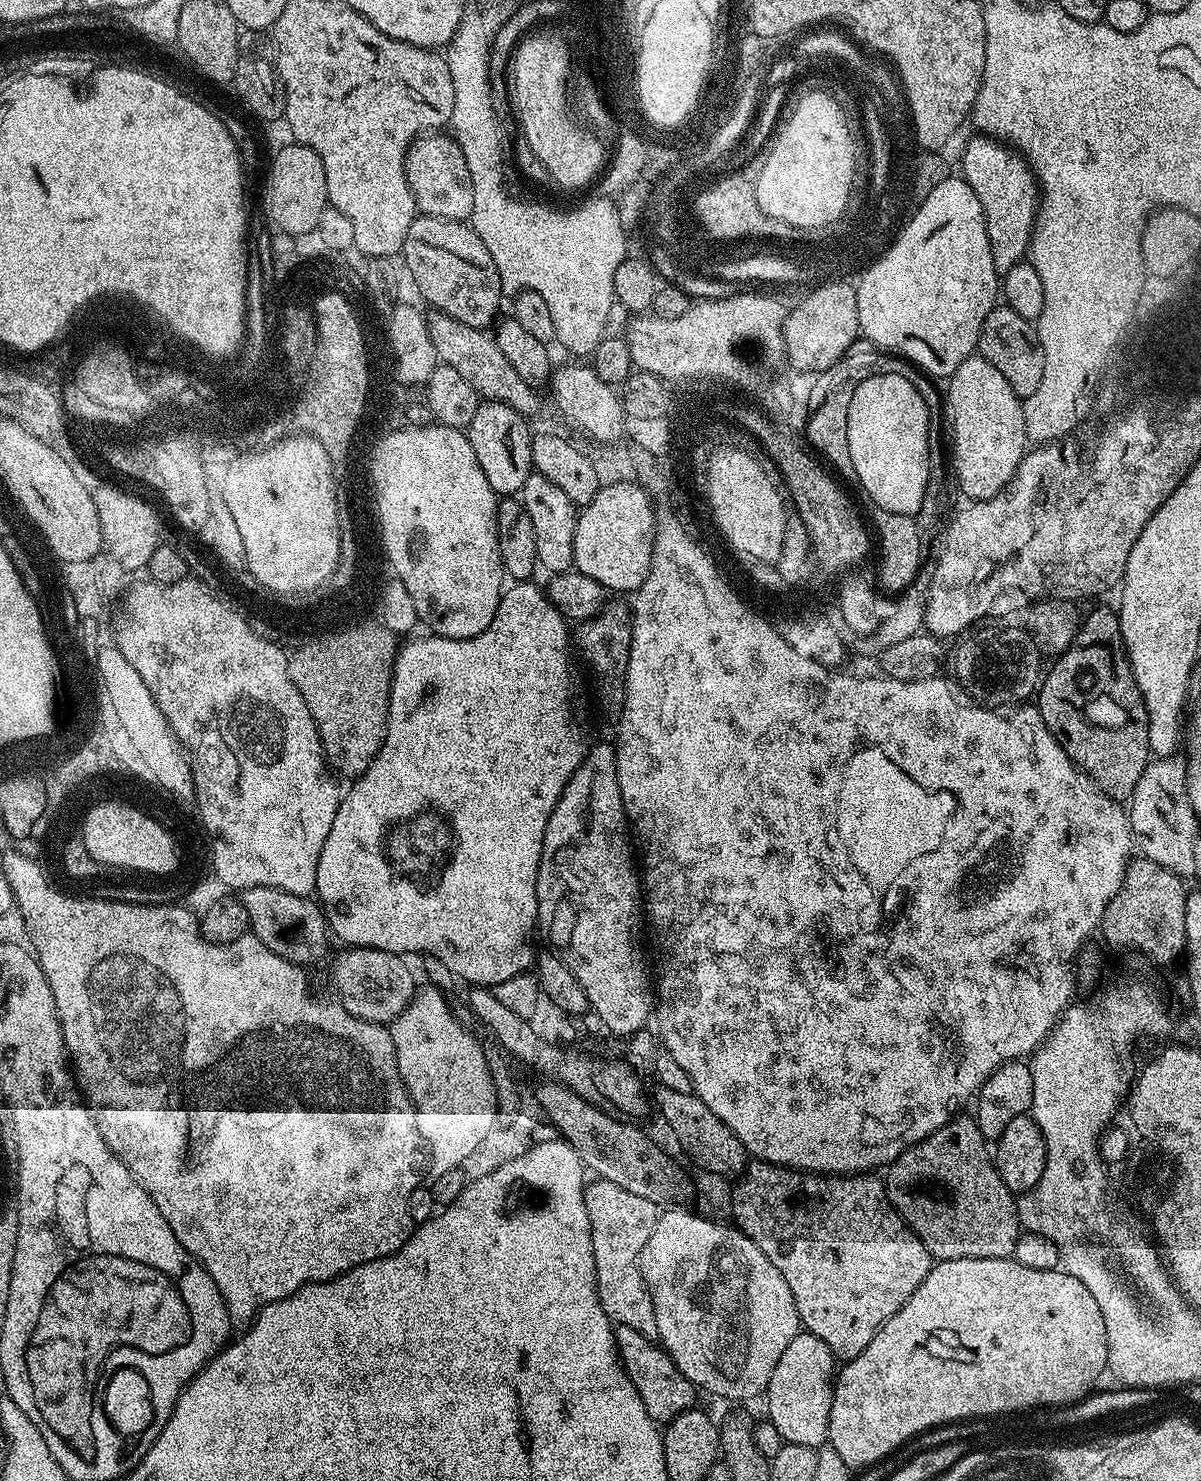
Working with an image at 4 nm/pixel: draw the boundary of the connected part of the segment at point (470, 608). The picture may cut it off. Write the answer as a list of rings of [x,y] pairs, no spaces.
[[[433,422],[427,431],[392,436],[376,452],[375,477],[388,478],[382,482],[384,488],[379,492],[384,494],[384,504],[392,506],[382,508],[384,540],[392,561],[407,581],[419,619],[423,623],[425,620],[435,635],[449,636],[451,640],[469,640],[482,634],[500,605],[506,588],[506,573],[500,560],[496,533],[498,497],[490,482],[486,482],[482,466],[478,466],[478,458],[474,458],[467,435],[459,428]]]

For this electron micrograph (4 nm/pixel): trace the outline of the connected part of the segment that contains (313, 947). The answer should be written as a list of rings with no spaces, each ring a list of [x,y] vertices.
[[[254,886],[245,890],[242,905],[249,915],[251,934],[259,933],[267,946],[285,954],[290,962],[311,966],[315,960],[323,958],[324,951],[328,948],[328,940],[330,941],[330,929],[324,919],[324,910],[315,899],[290,894],[286,890],[278,890],[270,886]]]

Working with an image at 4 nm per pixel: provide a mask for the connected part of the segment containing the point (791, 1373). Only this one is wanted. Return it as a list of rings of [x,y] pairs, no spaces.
[[[802,1330],[786,1346],[774,1374],[770,1374],[766,1401],[767,1419],[782,1434],[785,1444],[810,1446],[819,1449],[828,1438],[832,1389],[834,1387],[834,1357],[831,1350],[813,1332]]]

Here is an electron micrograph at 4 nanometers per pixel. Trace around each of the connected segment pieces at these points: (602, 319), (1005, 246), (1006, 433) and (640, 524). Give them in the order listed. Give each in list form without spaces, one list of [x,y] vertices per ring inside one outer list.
[[[491,85],[487,88],[454,88],[450,132],[460,145],[462,158],[466,158],[466,170],[470,170],[470,182],[474,186],[474,210],[470,225],[490,250],[501,275],[503,291],[515,294],[527,290],[542,294],[542,298],[546,298],[546,306],[550,306],[550,318],[554,318],[558,344],[576,356],[591,357],[598,342],[604,339],[608,315],[614,311],[609,292],[622,229],[617,224],[614,208],[607,205],[592,205],[583,211],[567,212],[563,207],[554,208],[548,204],[542,208],[524,208],[524,204],[512,204],[512,200],[504,196],[504,188],[500,188],[500,148],[496,148],[496,111],[488,100],[491,93]]]
[[[983,134],[967,141],[962,175],[974,194],[978,194],[978,202],[982,202],[986,234],[990,238],[990,258],[994,258],[994,270],[1003,274],[1029,255],[1038,207],[1038,181],[1023,156]]]
[[[973,354],[954,370],[952,376],[947,377],[948,393],[942,399],[942,407],[946,417],[947,427],[952,427],[950,432],[950,468],[954,473],[954,480],[960,483],[962,491],[968,495],[969,501],[989,500],[994,498],[1021,471],[1020,459],[1024,456],[1024,447],[1030,444],[1029,421],[1026,419],[1026,408],[1021,397],[1010,390],[1010,382],[1002,378],[1002,373],[994,370],[986,358]]]
[[[608,482],[601,487],[600,493],[579,509],[574,530],[574,558],[575,571],[586,574],[586,578],[594,578],[605,588],[616,592],[635,593],[637,588],[646,582],[646,574],[650,570],[652,526],[656,518],[653,498],[639,483],[636,482]]]

